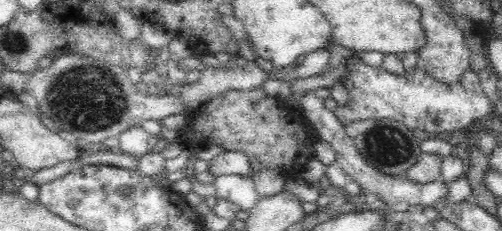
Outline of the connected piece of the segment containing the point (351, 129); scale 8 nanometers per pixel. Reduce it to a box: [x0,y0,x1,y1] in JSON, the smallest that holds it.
[344,119,422,177]

